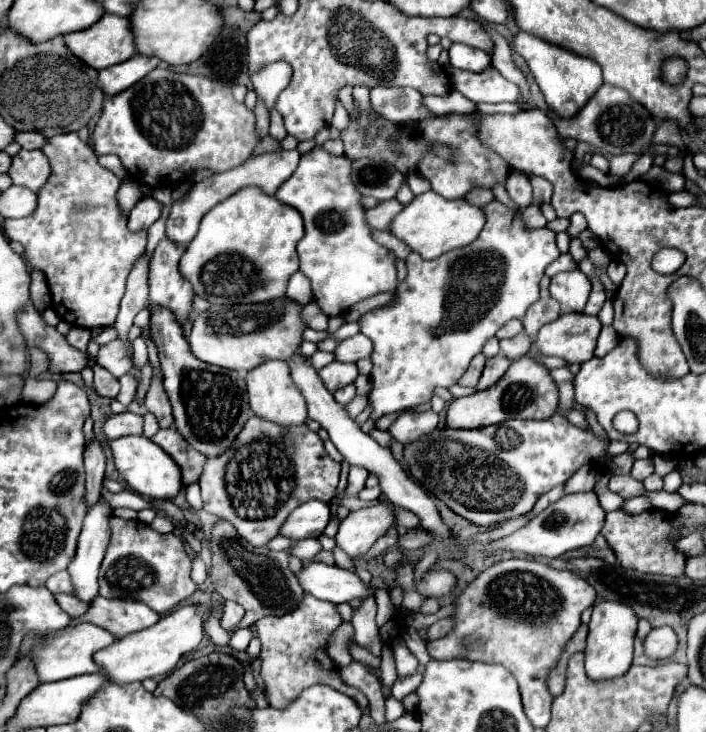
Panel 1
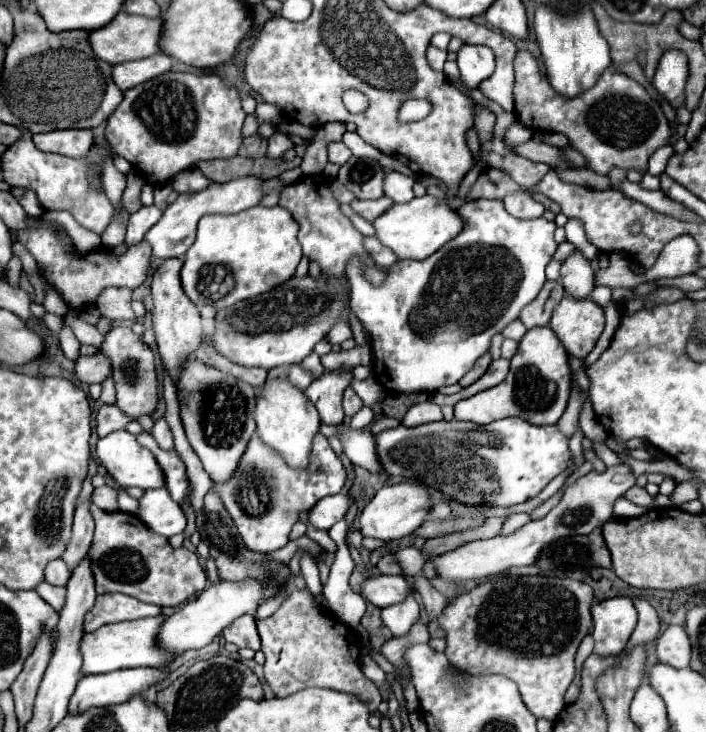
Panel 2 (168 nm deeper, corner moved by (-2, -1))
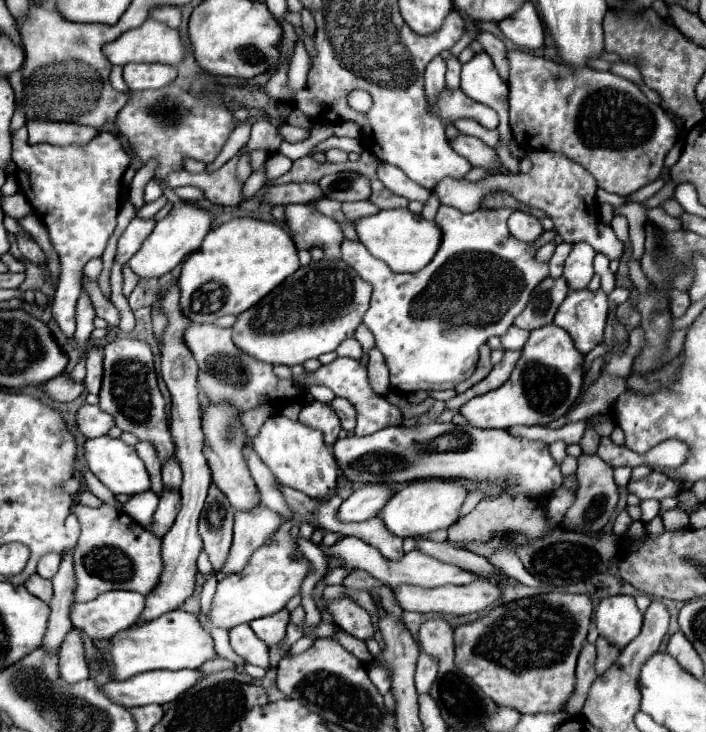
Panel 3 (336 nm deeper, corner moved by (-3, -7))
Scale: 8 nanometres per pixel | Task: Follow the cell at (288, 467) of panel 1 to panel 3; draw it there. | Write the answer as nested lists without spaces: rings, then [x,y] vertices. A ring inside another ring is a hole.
[[[256,506],[252,512],[236,512],[234,520],[234,544],[224,566],[218,572],[240,574],[252,552],[268,542],[272,530],[282,524],[282,518],[266,506]]]

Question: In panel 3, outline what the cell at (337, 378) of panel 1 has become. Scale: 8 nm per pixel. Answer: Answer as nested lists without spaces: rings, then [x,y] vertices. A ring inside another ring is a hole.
[[[312,402],[312,404],[306,404],[300,412],[300,418],[298,418],[302,424],[310,426],[310,428],[316,428],[324,434],[324,444],[326,446],[332,446],[340,434],[340,422],[336,420],[336,414],[332,412],[330,404],[324,404],[324,402]]]

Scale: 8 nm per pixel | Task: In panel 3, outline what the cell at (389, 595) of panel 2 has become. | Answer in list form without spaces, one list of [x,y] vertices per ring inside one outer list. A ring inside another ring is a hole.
[[[474,580],[464,586],[438,586],[438,588],[416,588],[416,586],[400,586],[394,596],[402,610],[416,610],[416,612],[434,612],[434,614],[454,614],[464,616],[472,612],[482,612],[492,608],[500,600],[500,586],[484,580]]]

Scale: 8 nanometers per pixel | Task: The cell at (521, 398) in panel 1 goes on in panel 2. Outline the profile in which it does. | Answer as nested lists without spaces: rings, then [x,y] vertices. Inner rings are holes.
[[[543,326],[527,330],[527,334],[521,338],[519,350],[511,358],[511,370],[501,384],[455,404],[455,420],[491,424],[507,416],[517,416],[531,424],[557,424],[567,408],[569,392],[571,378],[567,352],[563,350],[563,344],[555,338],[553,330],[549,326]]]

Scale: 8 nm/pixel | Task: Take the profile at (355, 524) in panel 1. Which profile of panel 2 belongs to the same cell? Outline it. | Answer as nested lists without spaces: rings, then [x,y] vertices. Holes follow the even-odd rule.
[[[409,482],[403,484],[393,484],[393,486],[383,486],[373,500],[363,508],[359,516],[359,532],[363,538],[377,538],[377,540],[399,540],[407,534],[411,534],[415,528],[419,528],[427,520],[431,500],[429,492],[423,486],[413,486]]]

